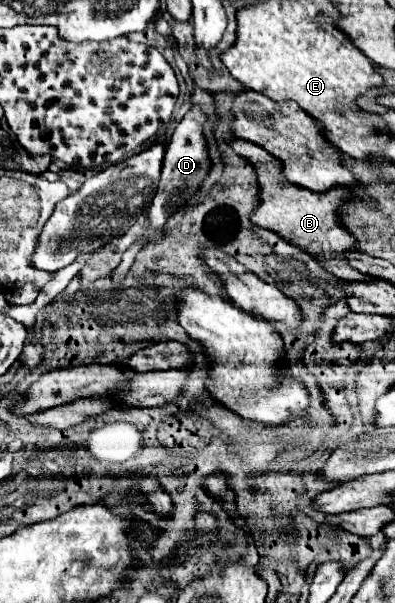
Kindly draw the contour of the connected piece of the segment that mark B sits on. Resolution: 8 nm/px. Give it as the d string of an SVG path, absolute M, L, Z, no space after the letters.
M233 139L233 141L229 141L229 145L239 157L243 157L257 171L257 181L259 181L261 193L259 193L257 209L249 215L253 225L275 231L277 235L287 239L291 245L309 253L313 259L319 261L319 265L325 271L337 275L339 279L369 281L369 275L361 275L359 271L349 267L349 263L345 261L345 251L351 251L357 245L355 237L351 233L347 233L337 221L337 207L343 205L343 201L349 201L345 189L335 187L325 193L303 191L303 187L295 187L295 183L283 179L283 171L279 171L279 163L275 163L275 159L271 159L271 155L267 155L267 151L255 147L255 143L247 143L243 139Z

